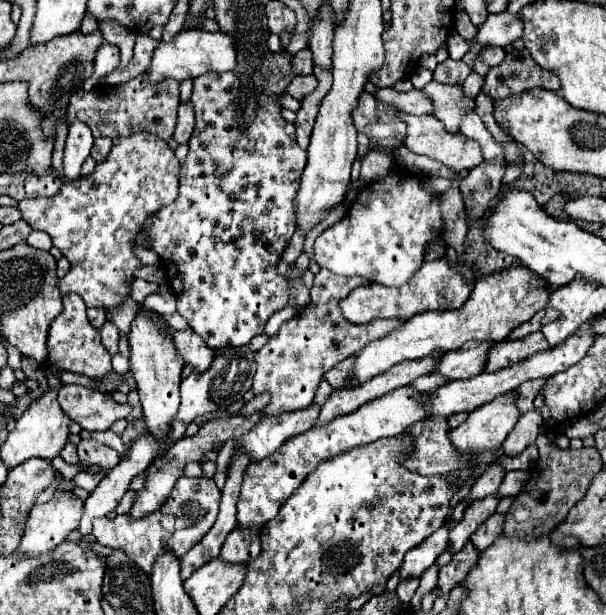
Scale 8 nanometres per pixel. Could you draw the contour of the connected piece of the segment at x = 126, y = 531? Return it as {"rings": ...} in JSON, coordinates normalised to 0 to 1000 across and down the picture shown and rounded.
{"rings":[[[295,777],[282,807],[276,810],[262,833],[252,833],[229,846],[219,846],[210,836],[190,839],[186,846],[160,842],[153,849],[153,868],[160,881],[167,881],[170,888],[206,894],[210,904],[246,933],[256,907],[269,901],[276,891],[282,891],[289,904],[299,907],[348,862],[358,842],[361,813],[365,800],[355,790],[351,777]]]}

